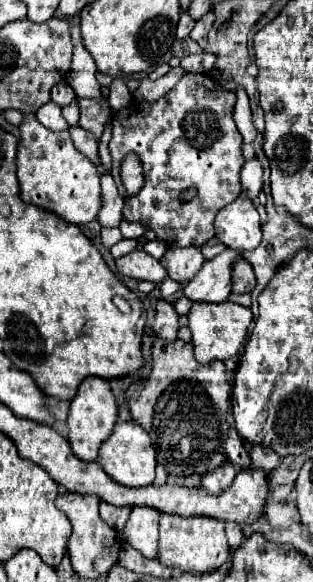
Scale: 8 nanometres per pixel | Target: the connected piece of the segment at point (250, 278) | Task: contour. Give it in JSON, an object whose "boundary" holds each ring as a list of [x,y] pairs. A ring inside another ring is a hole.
{"boundary":[[[236,257],[232,265],[232,293],[250,293],[254,287],[256,287],[256,277],[252,265],[246,259]]]}

